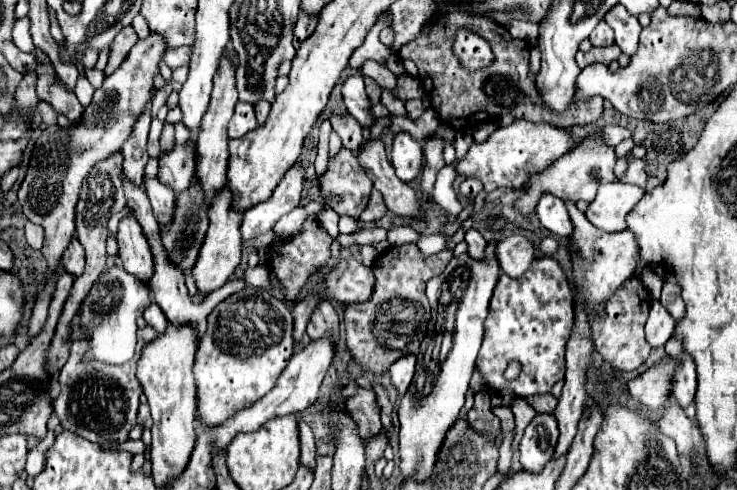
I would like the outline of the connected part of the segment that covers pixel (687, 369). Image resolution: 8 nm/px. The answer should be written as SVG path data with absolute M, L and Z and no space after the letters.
M686 354L682 365L678 368L678 374L674 374L674 396L682 408L686 408L696 394L696 367L694 360Z

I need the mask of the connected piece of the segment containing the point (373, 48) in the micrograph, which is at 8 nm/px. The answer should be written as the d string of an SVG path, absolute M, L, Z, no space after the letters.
M378 24L378 26L374 26L376 34L374 34L374 30L372 30L372 32L366 36L364 44L350 56L350 62L364 62L364 60L382 60L382 58L386 58L386 56L390 54L390 48L384 46L384 44L380 42L380 38L378 38L380 30L386 28L386 26L390 26L390 24Z

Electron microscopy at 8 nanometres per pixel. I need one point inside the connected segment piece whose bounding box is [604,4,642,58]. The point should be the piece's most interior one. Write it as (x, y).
(626, 27)

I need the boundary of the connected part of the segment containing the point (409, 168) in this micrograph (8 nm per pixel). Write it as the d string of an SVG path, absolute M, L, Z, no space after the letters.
M400 132L394 136L394 146L392 146L392 166L396 170L396 176L402 182L412 182L420 170L422 170L422 144L414 140L410 134Z

